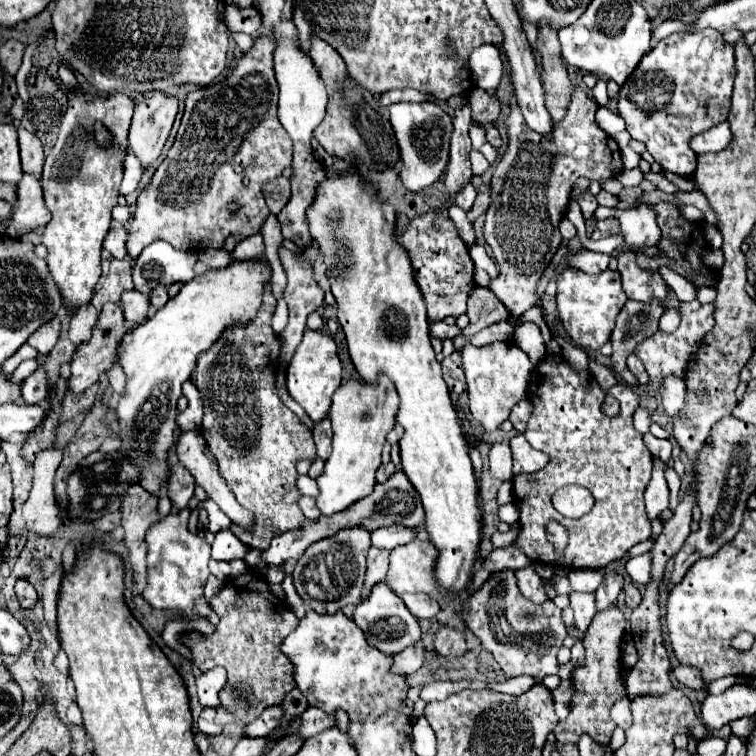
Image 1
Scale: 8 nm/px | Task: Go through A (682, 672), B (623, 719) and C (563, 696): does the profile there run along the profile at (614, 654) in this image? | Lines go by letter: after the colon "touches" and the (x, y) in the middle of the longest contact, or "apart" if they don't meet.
A: apart
B: touches (610, 711)
C: touches (573, 690)

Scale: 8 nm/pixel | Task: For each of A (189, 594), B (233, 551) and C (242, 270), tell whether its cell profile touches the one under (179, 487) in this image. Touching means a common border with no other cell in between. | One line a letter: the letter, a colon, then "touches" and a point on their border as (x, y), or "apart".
A: touches (180, 509)
B: apart
C: touches (167, 468)

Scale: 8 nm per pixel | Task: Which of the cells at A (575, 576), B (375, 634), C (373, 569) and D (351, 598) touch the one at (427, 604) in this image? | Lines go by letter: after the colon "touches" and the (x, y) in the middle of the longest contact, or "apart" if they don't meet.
A: apart
B: touches (404, 605)
C: apart
D: apart

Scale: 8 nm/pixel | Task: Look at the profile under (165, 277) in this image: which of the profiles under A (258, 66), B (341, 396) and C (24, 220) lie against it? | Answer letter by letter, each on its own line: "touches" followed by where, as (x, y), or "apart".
A: touches (169, 243)
B: apart
C: apart

